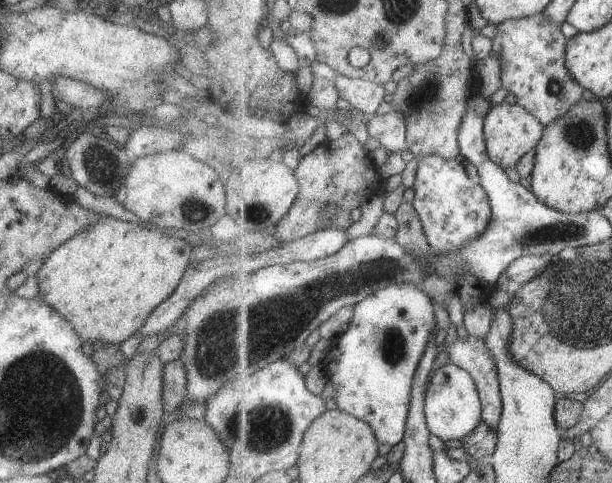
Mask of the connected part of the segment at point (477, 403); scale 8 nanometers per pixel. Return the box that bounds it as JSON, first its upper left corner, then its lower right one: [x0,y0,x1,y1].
[426,363,484,441]

